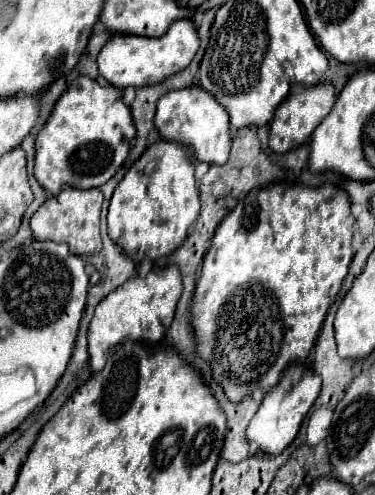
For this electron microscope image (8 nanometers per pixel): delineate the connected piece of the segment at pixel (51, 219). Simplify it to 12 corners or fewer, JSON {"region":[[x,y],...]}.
{"region":[[64,185],[30,217],[36,241],[102,249],[100,189]]}

